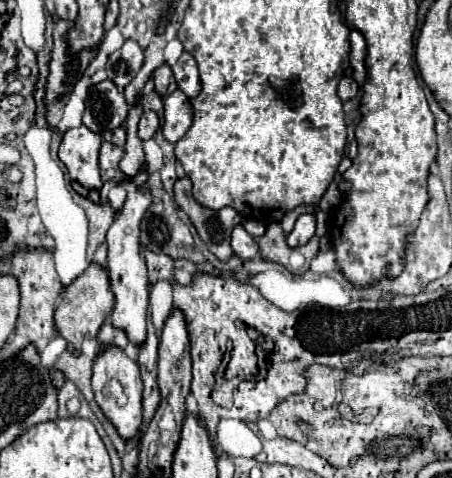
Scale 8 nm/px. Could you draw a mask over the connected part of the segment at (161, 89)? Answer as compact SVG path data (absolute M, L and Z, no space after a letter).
M164 63L160 65L156 71L154 71L154 89L158 95L164 97L166 89L168 89L168 83L170 83L170 77L172 77L172 69Z

